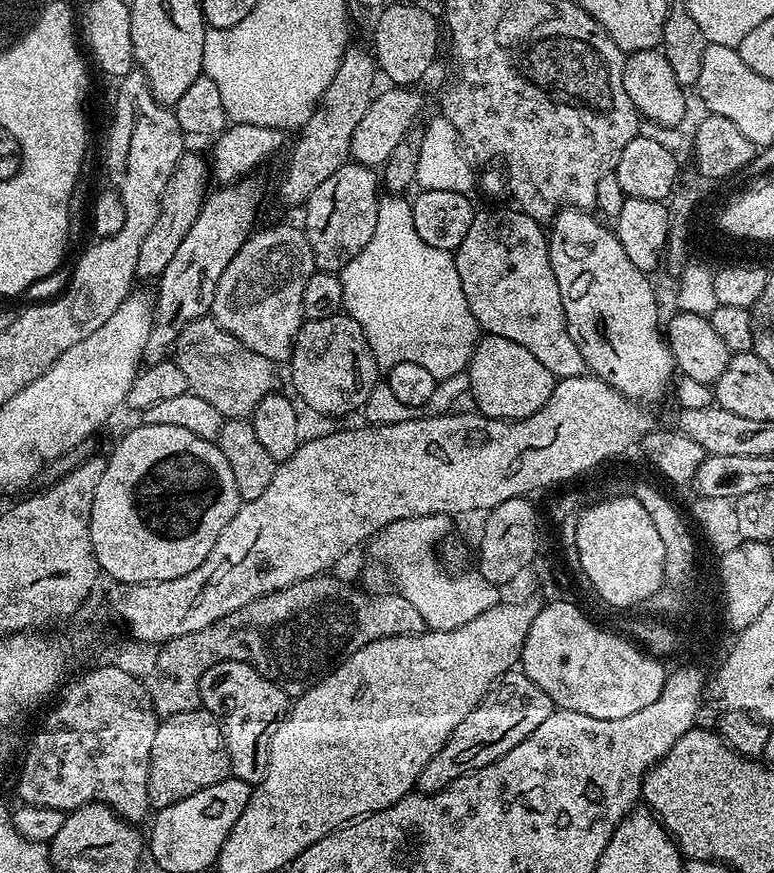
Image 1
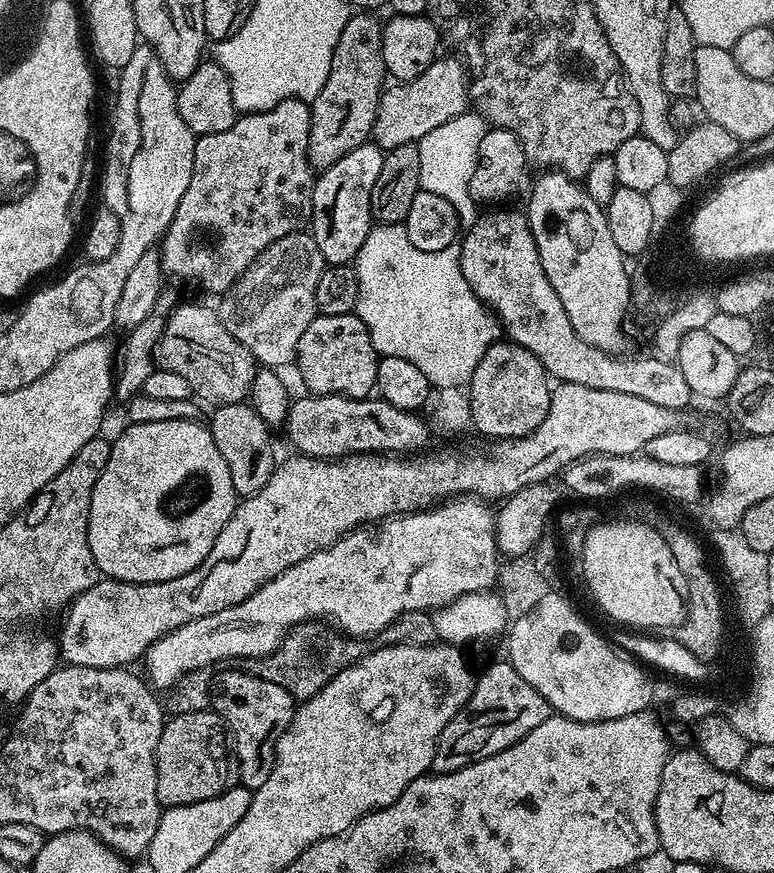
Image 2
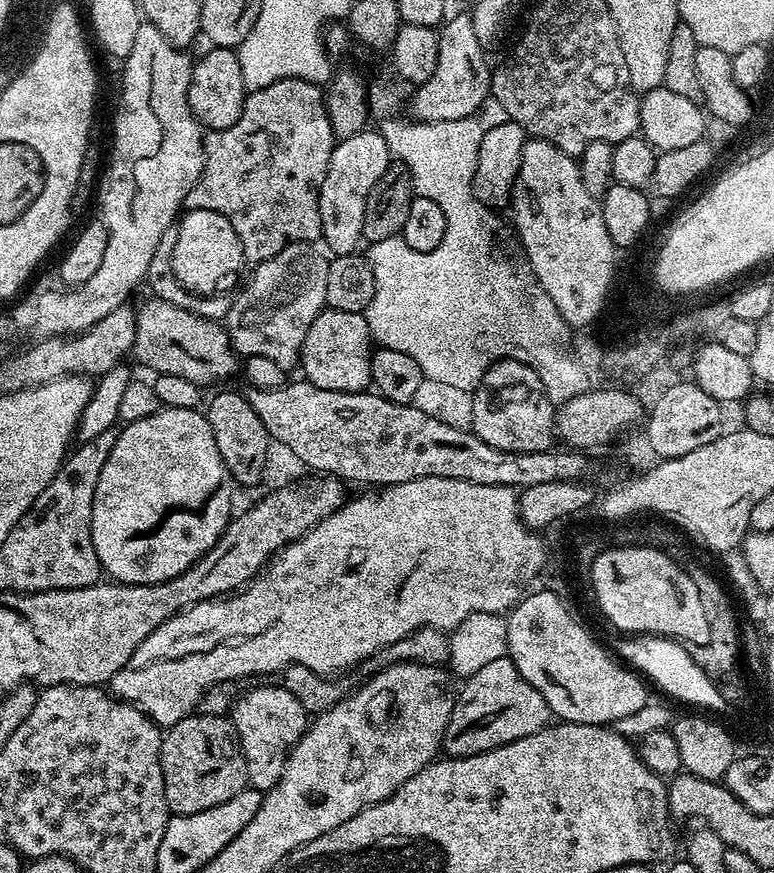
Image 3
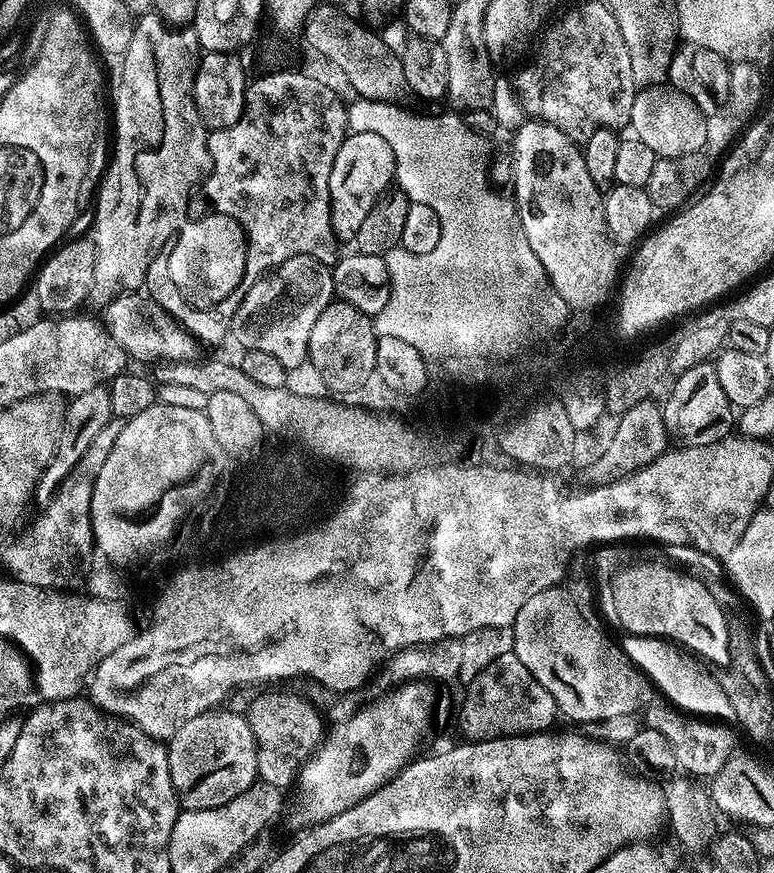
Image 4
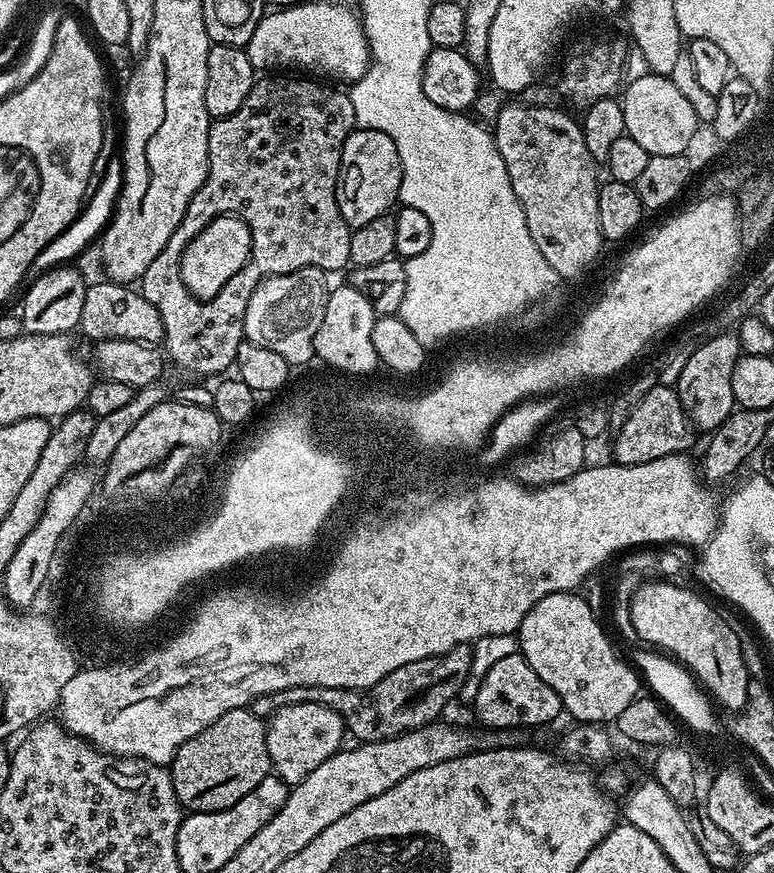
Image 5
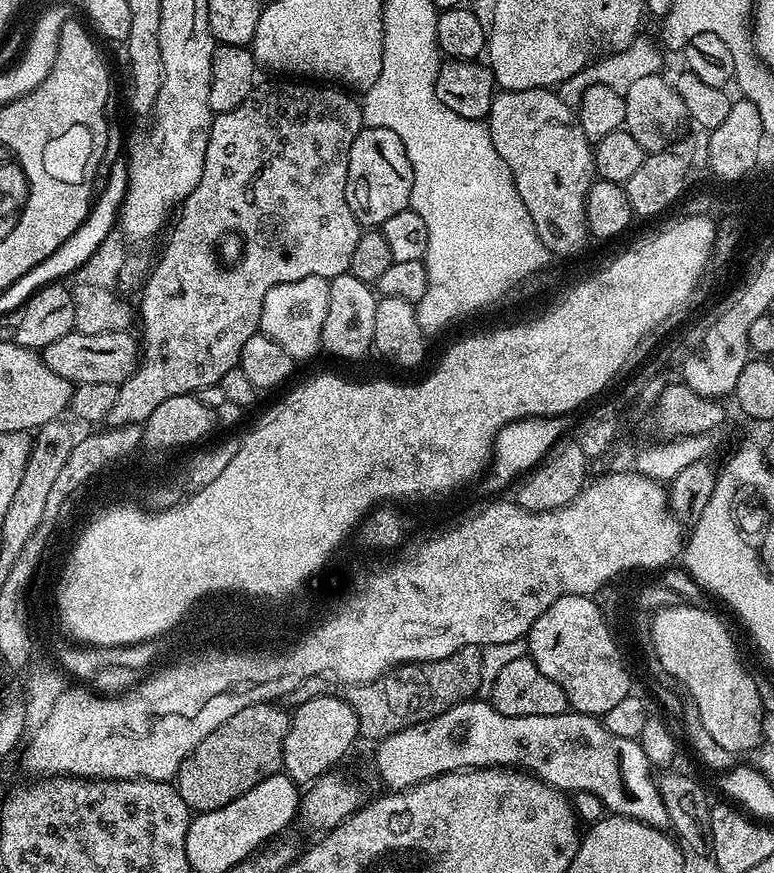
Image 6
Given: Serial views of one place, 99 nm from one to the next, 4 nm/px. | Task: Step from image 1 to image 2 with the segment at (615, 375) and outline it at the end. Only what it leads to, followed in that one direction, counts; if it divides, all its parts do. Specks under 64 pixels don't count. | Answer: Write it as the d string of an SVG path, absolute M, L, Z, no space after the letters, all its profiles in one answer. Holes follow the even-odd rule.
M544 170L539 174L541 176L533 182L532 193L528 196L526 215L538 246L538 258L542 258L542 270L546 270L550 286L558 290L558 298L562 298L562 306L566 306L566 318L570 318L570 326L574 326L578 338L590 342L590 346L603 352L623 353L624 322L629 315L631 282L623 265L625 255L618 250L618 246L614 246L614 234L610 234L605 209L564 172Z

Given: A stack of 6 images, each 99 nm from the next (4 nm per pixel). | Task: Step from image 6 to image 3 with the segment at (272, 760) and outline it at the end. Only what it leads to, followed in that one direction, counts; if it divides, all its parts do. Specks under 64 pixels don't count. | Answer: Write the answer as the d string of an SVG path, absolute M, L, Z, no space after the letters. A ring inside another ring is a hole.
M193 714L182 718L163 733L160 761L166 806L172 816L202 814L202 810L222 806L222 802L249 787L246 758L240 749L236 728L228 716Z

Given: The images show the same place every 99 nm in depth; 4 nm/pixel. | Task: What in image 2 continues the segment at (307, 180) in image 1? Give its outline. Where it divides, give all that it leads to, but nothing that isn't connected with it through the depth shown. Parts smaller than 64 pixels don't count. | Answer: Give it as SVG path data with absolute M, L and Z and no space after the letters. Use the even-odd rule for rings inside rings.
M356 12L347 20L338 38L338 45L334 48L326 85L310 102L311 124L307 154L308 161L317 171L328 169L350 150L367 143L371 137L387 77L385 59L382 58L383 23L372 16L375 15Z

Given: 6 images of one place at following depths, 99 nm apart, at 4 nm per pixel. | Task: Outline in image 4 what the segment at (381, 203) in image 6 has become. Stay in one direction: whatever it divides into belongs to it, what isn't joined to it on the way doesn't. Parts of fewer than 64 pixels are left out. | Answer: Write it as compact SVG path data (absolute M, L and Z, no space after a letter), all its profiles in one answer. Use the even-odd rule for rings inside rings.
M349 132L345 136L342 146L338 146L338 158L334 158L334 166L330 170L330 222L337 241L355 241L362 222L366 222L366 214L374 210L374 202L389 191L395 179L394 150L390 150L382 134Z

